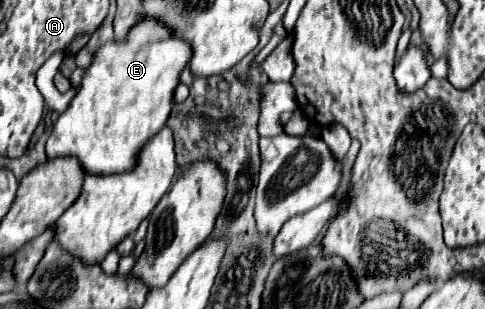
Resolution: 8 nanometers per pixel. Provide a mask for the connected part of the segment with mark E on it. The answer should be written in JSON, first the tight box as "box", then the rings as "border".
{"box":[46,21,190,175],"border":[[[140,21],[128,35],[126,43],[106,43],[92,59],[70,107],[56,119],[46,141],[46,157],[76,157],[88,175],[118,175],[132,171],[138,165],[140,149],[166,125],[172,109],[174,89],[180,71],[190,61],[190,45],[166,29],[160,21]]]}

